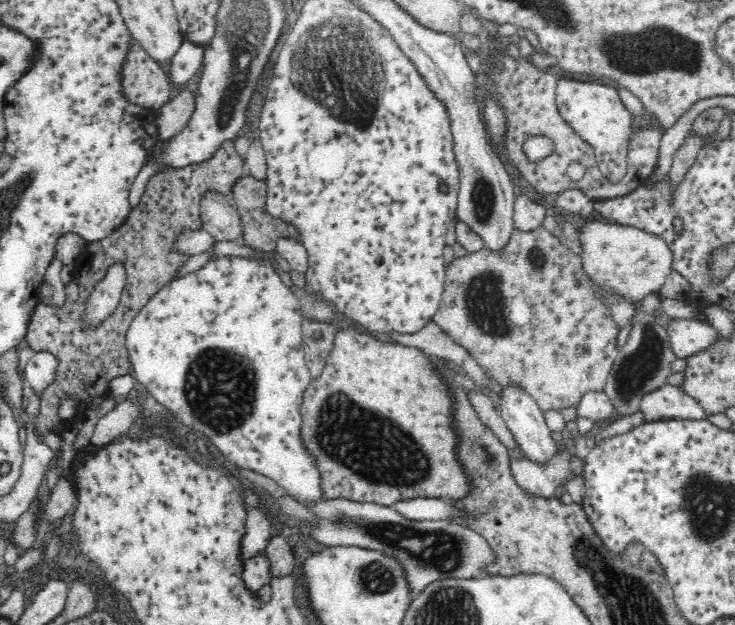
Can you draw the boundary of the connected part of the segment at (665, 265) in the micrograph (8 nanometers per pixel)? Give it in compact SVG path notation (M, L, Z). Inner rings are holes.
M593 217L585 222L580 238L585 252L583 261L586 273L593 276L600 287L615 288L615 292L638 304L656 290L677 286L676 272L673 270L674 253L662 237L638 227Z

